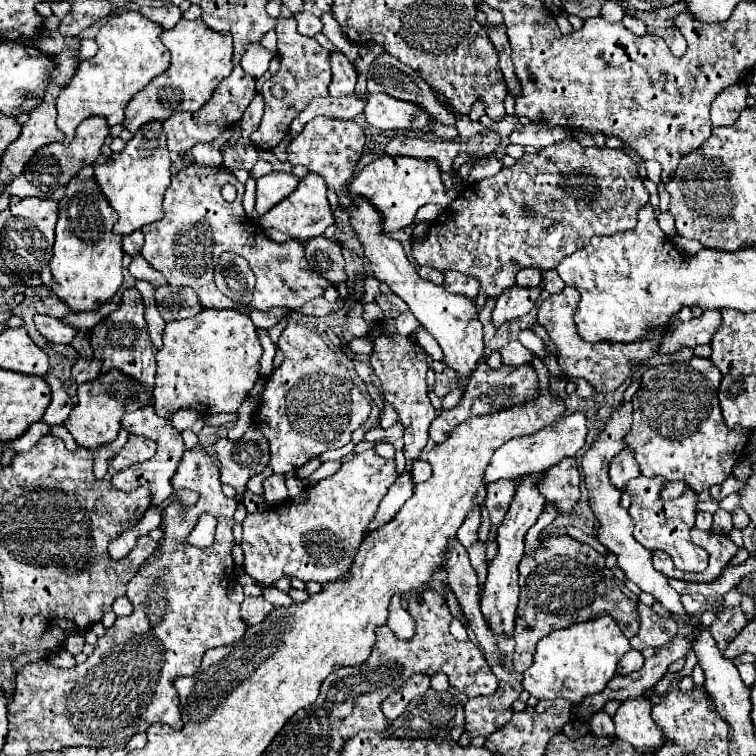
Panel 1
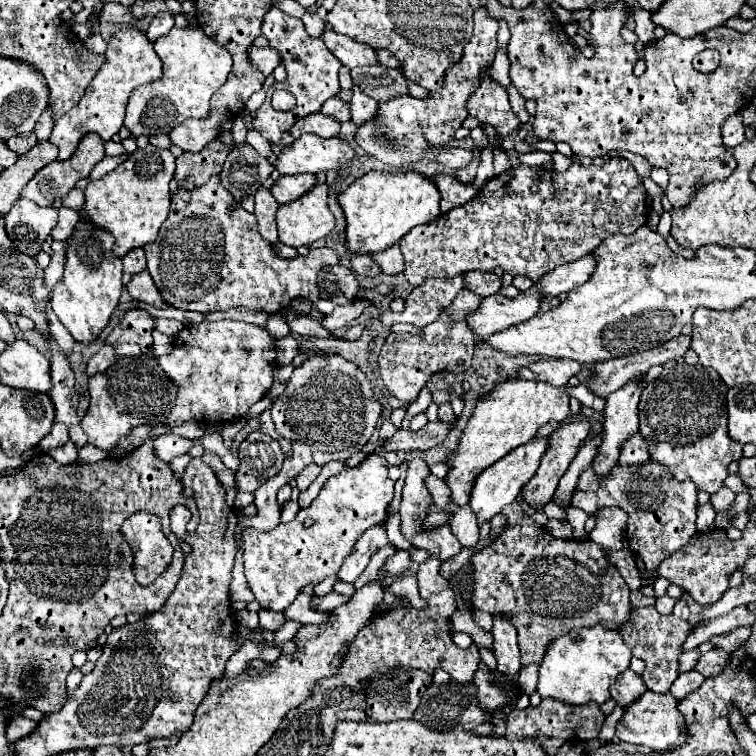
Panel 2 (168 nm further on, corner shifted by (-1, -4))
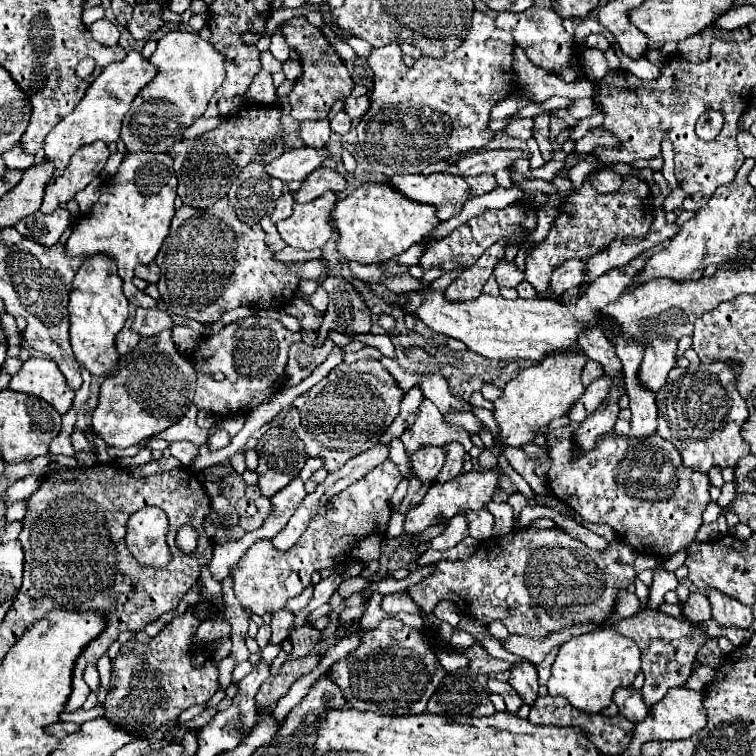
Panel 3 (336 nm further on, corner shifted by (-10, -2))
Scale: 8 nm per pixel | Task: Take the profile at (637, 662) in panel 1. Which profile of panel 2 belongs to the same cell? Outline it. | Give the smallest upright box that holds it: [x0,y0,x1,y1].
[610,668,648,706]

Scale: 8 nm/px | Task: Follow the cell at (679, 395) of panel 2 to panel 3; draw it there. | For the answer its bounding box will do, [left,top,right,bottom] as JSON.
[657,364,749,472]

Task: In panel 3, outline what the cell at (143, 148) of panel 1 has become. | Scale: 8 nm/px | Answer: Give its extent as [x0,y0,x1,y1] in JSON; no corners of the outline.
[67,154,177,306]

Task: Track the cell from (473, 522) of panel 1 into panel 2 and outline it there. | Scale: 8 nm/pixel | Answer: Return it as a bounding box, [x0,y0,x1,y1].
[470,436,550,524]

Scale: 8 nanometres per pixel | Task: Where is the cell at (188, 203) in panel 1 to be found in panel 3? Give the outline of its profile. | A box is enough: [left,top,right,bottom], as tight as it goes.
[155,198,329,324]

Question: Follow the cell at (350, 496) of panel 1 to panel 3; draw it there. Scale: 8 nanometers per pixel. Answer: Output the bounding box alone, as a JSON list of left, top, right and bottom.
[231,460,399,616]

